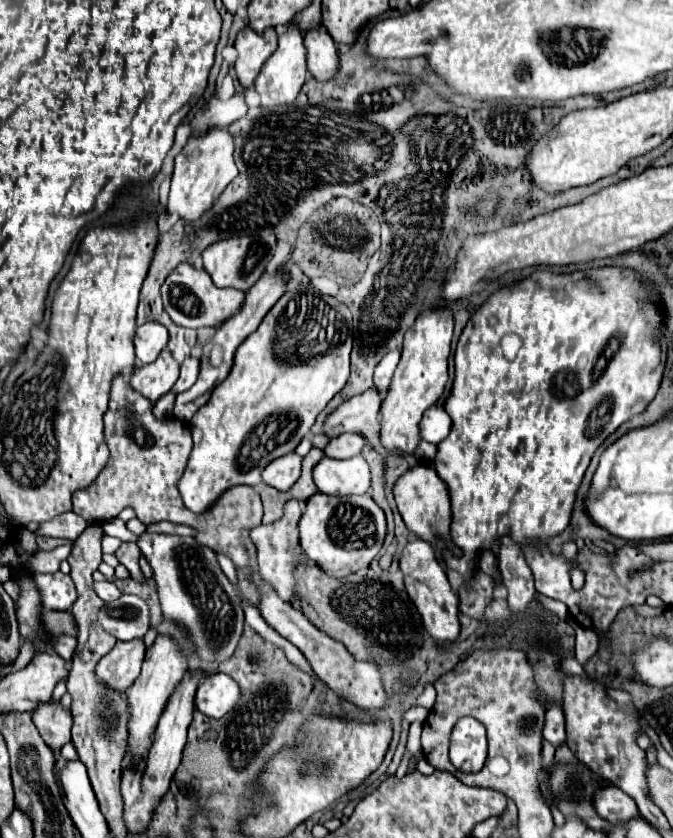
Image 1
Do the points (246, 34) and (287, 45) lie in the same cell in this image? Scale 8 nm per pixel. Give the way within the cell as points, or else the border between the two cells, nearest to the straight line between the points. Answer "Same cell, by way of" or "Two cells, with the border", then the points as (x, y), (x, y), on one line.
Two cells, with the border (277, 46), (279, 37)

